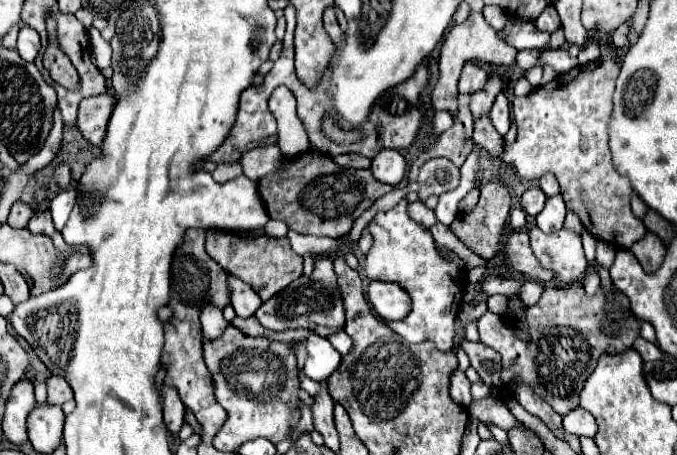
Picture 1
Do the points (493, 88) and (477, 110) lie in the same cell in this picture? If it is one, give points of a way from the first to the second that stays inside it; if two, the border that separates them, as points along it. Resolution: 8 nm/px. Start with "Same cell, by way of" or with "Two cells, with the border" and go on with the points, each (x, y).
Same cell, by way of (487, 100)

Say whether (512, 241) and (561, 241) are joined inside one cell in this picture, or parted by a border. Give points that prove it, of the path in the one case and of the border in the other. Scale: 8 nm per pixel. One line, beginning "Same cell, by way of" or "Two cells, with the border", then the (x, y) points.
Two cells, with the border (526, 230), (531, 240), (532, 250), (534, 251), (536, 258), (540, 261), (541, 267), (547, 268), (549, 269), (549, 271), (553, 271), (553, 282)

